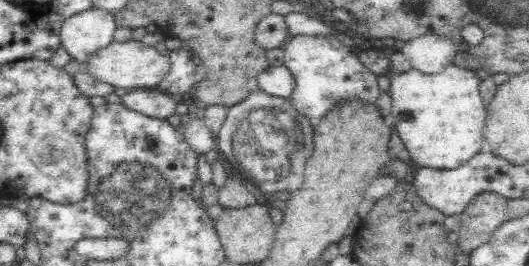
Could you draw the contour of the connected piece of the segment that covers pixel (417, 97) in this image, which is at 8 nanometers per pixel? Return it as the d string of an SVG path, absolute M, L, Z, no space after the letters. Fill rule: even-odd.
M452 63L446 64L438 73L433 74L422 73L414 68L403 72L392 72L389 80L393 107L390 121L394 123L410 153L411 164L431 168L457 168L486 148L483 129L487 107L484 107L484 100L480 97L481 79L476 71L464 69Z

